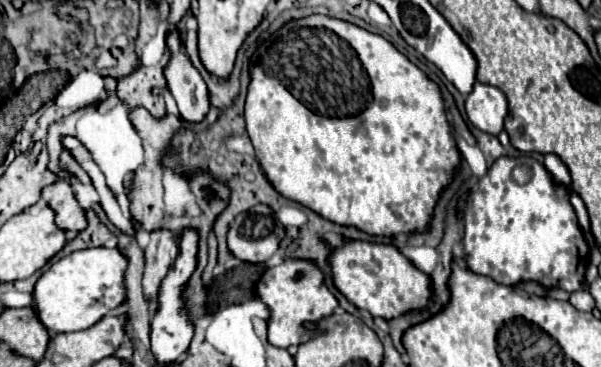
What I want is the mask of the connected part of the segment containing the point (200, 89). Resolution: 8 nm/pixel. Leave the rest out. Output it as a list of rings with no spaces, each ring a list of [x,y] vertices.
[[[170,30],[166,42],[172,50],[172,60],[164,68],[164,76],[172,96],[176,98],[180,116],[184,122],[202,122],[210,110],[206,84],[198,70],[190,64],[186,52],[180,48],[176,30]]]

